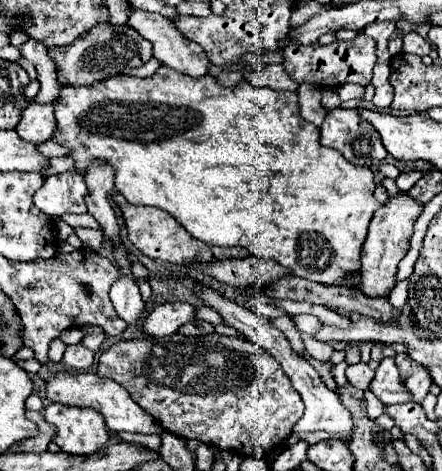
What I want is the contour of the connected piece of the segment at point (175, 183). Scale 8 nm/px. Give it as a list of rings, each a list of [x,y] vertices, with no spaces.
[[[161,65],[153,77],[139,79],[129,75],[117,75],[109,77],[97,85],[89,87],[63,87],[59,99],[55,101],[55,117],[57,117],[57,129],[53,133],[53,141],[59,145],[65,145],[69,149],[69,157],[75,161],[75,171],[81,175],[87,175],[87,167],[93,161],[101,161],[113,167],[115,171],[115,189],[133,205],[153,205],[169,215],[173,215],[193,237],[201,239],[209,245],[221,245],[221,247],[245,247],[253,255],[263,259],[275,259],[281,265],[289,267],[293,275],[305,277],[315,283],[335,285],[345,273],[359,271],[359,255],[363,241],[367,237],[367,225],[373,217],[373,213],[381,207],[381,203],[373,197],[375,191],[375,177],[369,167],[357,167],[349,163],[341,153],[335,149],[323,147],[319,141],[319,127],[305,121],[299,113],[299,101],[295,91],[287,91],[287,97],[283,97],[283,91],[273,91],[265,87],[249,85],[249,81],[239,81],[235,87],[223,87],[217,77],[205,75],[205,77],[189,77],[181,75],[175,69],[169,69]]]

